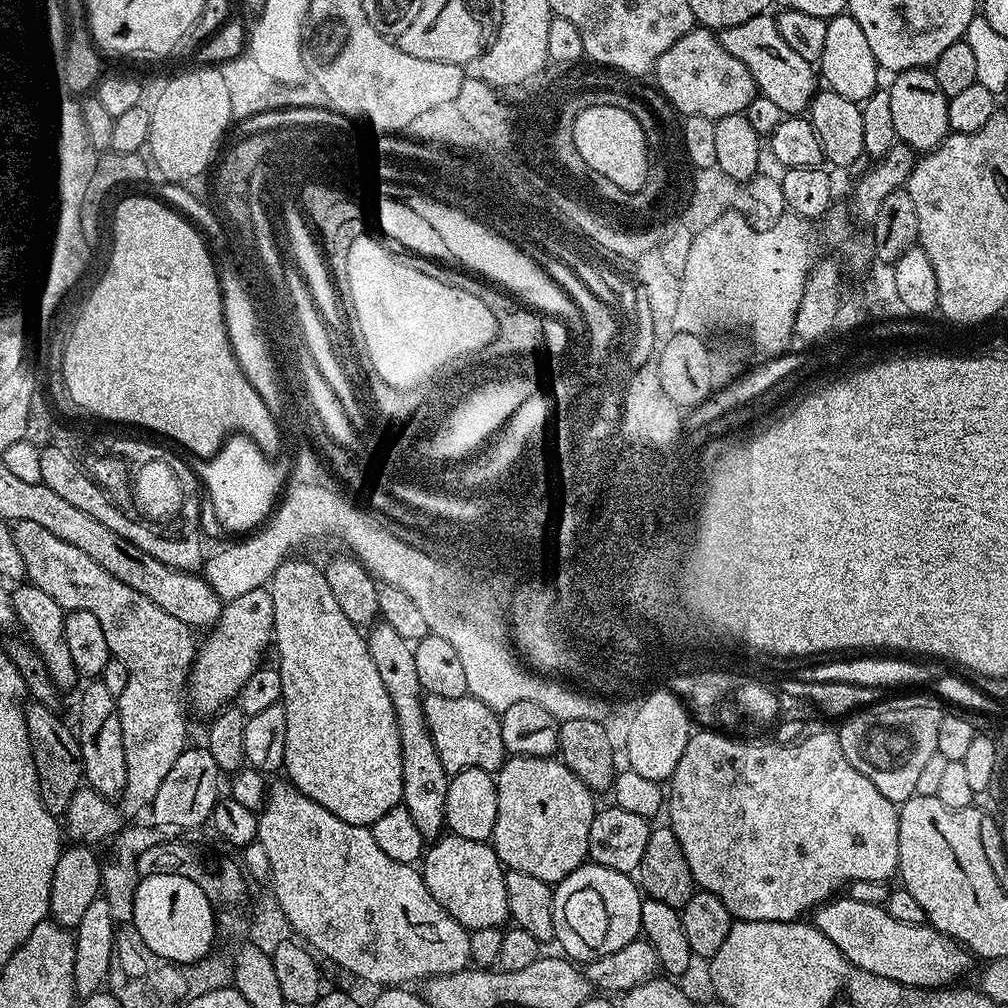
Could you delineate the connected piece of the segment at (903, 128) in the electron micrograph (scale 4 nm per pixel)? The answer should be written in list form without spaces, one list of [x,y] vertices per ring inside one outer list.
[[[911,68],[897,72],[891,77],[892,85],[887,85],[890,94],[890,110],[899,143],[909,144],[913,152],[931,152],[950,134],[948,127],[948,96],[938,86],[935,71],[928,68]]]

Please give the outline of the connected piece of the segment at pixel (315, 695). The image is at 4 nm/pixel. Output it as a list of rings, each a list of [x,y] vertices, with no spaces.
[[[285,559],[278,566],[270,581],[270,591],[274,598],[274,652],[280,655],[278,667],[282,674],[282,703],[286,710],[286,754],[284,755],[283,771],[287,779],[306,798],[318,802],[318,806],[326,806],[330,814],[342,818],[342,822],[370,826],[386,814],[386,810],[401,807],[404,799],[402,790],[402,746],[398,734],[398,722],[394,714],[394,706],[390,702],[390,694],[386,694],[386,686],[382,686],[382,678],[378,674],[378,666],[374,666],[374,658],[370,658],[370,650],[365,633],[353,624],[346,614],[342,614],[342,606],[334,602],[334,594],[330,594],[330,585],[327,584],[323,571],[315,568],[308,560]]]

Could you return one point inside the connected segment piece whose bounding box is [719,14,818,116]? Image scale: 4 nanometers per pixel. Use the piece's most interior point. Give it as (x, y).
(789, 80)

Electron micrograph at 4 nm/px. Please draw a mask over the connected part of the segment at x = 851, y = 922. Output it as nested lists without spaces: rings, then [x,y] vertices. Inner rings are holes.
[[[840,899],[824,901],[811,913],[810,920],[855,968],[878,974],[878,978],[890,978],[905,988],[940,990],[974,963],[972,953],[959,940],[951,940],[927,922],[898,922],[898,918],[890,918],[887,907]]]

